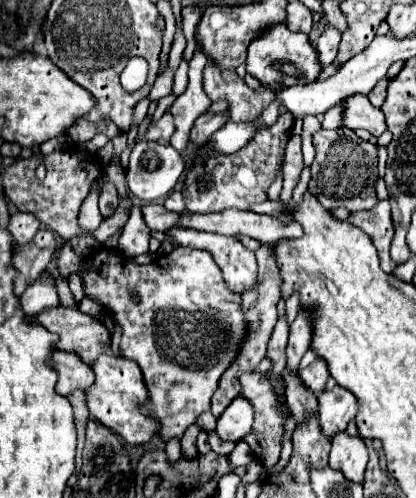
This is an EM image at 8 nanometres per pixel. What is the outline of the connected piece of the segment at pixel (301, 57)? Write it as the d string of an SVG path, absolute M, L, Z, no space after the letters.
M280 22L280 24L270 26L270 30L264 30L260 36L256 36L252 40L252 44L248 46L246 72L250 76L254 76L256 80L260 80L268 88L274 88L276 84L280 84L280 86L294 86L294 84L310 84L310 82L314 82L316 76L320 74L320 64L318 64L316 50L314 50L314 46L308 40L308 34L304 34L304 32L292 32L286 26L286 22Z

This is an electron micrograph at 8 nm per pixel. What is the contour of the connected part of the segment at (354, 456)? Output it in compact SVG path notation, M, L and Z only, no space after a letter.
M346 430L340 434L334 434L330 468L344 472L344 476L352 482L362 482L366 462L368 462L368 452L360 436L350 436Z

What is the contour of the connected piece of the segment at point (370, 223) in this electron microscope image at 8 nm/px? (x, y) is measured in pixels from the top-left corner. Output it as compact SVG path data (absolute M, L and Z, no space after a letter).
M380 200L372 210L364 210L364 212L352 212L348 218L350 224L354 224L356 228L360 228L362 232L366 232L380 256L382 268L392 274L392 270L396 268L396 264L390 260L388 248L394 236L394 228L392 228L392 220L390 220L390 202L388 200Z

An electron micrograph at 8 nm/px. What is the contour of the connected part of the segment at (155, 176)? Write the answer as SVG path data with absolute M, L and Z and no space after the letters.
M138 142L130 154L128 190L144 202L154 202L162 196L168 196L182 170L184 160L172 146Z

